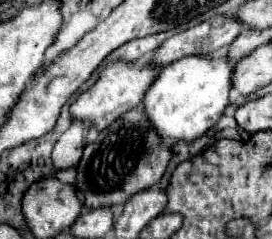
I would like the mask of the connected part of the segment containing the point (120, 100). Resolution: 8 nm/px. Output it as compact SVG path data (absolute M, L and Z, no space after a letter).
M116 61L116 63L108 65L100 73L100 79L70 105L72 121L88 121L96 127L96 131L104 131L126 111L140 105L142 91L146 91L146 85L150 85L150 81L154 81L154 77L156 77L156 71L154 71L154 65L150 65L150 63L134 67L132 63Z

